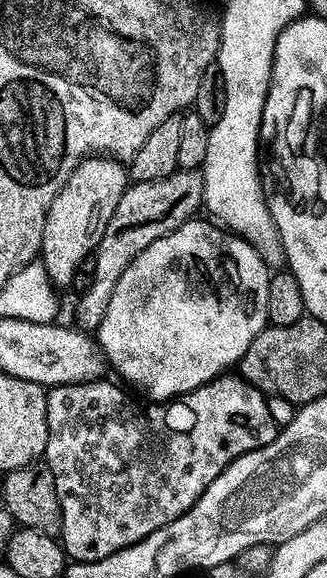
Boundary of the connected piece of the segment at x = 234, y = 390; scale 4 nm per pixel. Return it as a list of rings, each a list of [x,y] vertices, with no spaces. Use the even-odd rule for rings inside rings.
[[[223,372],[219,377],[211,382],[206,382],[203,386],[198,386],[196,390],[191,390],[188,394],[180,394],[178,398],[164,401],[162,404],[147,404],[142,406],[139,402],[134,402],[125,391],[122,385],[114,386],[108,380],[98,382],[78,382],[77,384],[65,384],[64,386],[53,386],[47,390],[47,453],[45,455],[45,465],[53,472],[55,477],[55,487],[57,496],[61,504],[63,513],[63,532],[61,535],[62,545],[68,559],[77,562],[92,562],[101,560],[113,552],[123,550],[127,546],[132,546],[134,542],[140,542],[146,534],[151,534],[154,530],[159,530],[165,524],[180,518],[194,502],[221,476],[221,472],[233,460],[237,460],[242,454],[247,454],[251,450],[259,450],[265,444],[269,444],[275,439],[277,427],[273,416],[269,416],[268,395],[262,390],[258,390],[252,382],[246,382],[238,373]]]

